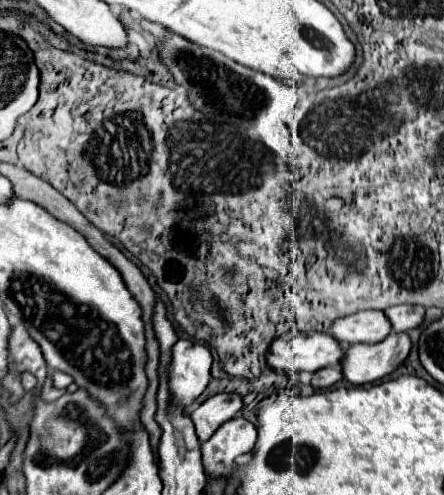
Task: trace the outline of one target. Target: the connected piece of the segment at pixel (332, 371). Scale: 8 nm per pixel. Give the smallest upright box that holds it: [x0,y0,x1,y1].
[311,366,343,388]

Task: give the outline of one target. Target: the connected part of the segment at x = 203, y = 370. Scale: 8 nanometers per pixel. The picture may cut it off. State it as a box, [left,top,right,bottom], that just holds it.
[169,340,211,408]

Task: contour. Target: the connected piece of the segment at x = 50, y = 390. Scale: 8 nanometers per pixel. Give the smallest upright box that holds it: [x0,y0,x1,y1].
[43,370,65,400]

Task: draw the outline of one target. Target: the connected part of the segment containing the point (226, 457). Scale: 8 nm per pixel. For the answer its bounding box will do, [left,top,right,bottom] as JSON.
[201,416,257,478]

